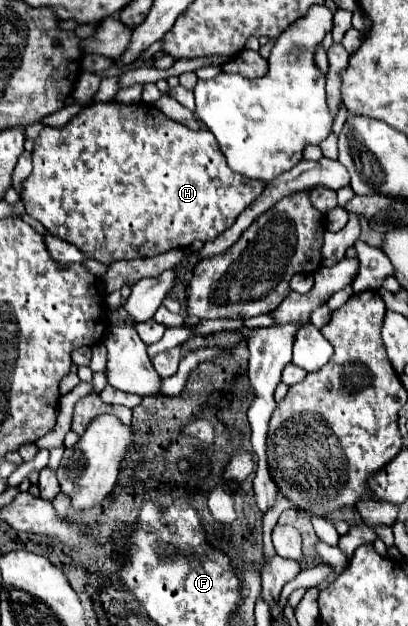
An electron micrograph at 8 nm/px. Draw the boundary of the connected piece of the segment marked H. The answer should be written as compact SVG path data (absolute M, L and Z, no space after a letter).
M93 103L85 107L75 119L71 119L65 127L45 127L41 135L35 141L33 147L33 171L23 183L23 193L21 199L25 201L27 213L41 221L43 227L51 233L57 235L59 239L79 247L93 259L109 265L119 259L139 259L139 257L153 257L159 253L165 253L169 249L187 249L193 241L213 241L217 235L221 235L225 229L229 229L239 213L255 201L265 189L263 181L255 181L249 177L243 177L239 173L233 173L225 161L225 155L221 153L213 133L209 129L199 129L191 131L185 125L177 125L169 117L165 117L159 109L145 105L145 103L133 103L133 105L117 105L117 103Z

